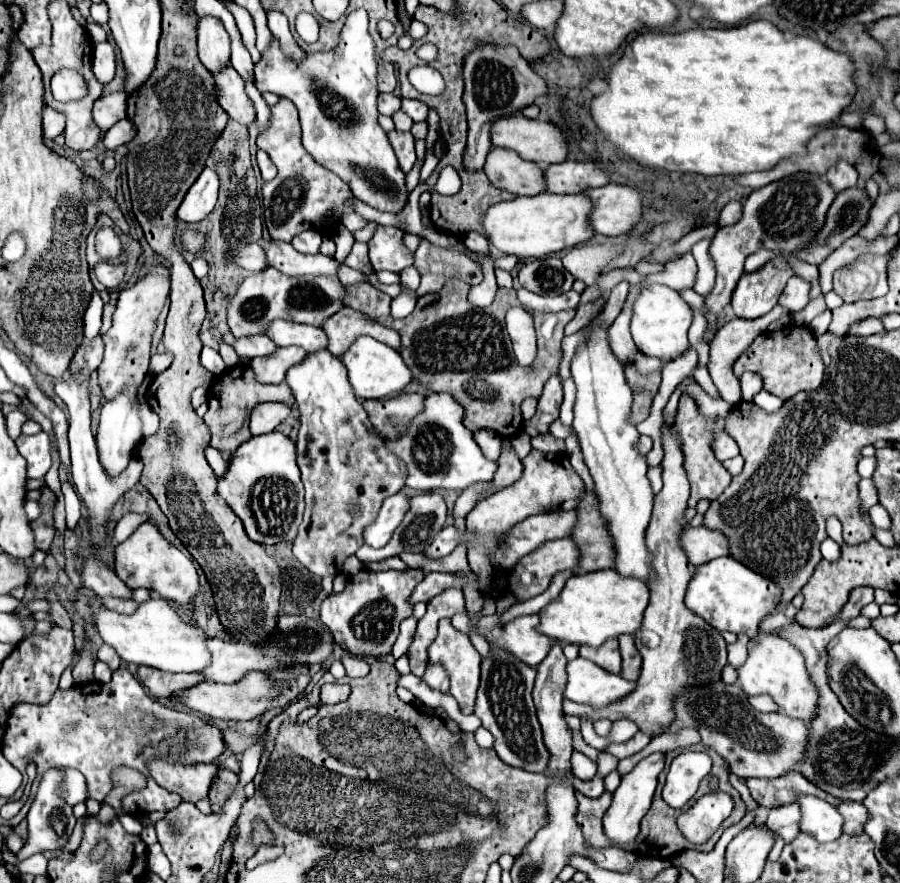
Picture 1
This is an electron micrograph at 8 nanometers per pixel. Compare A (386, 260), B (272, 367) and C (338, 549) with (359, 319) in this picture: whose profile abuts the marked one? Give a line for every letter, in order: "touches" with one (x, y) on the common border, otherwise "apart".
A: apart
B: apart
C: touches (333, 354)

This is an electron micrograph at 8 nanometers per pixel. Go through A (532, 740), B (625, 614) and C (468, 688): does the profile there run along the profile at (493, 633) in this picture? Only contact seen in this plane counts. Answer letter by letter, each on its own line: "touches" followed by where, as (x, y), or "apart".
A: touches (513, 655)
B: touches (541, 632)
C: touches (458, 629)

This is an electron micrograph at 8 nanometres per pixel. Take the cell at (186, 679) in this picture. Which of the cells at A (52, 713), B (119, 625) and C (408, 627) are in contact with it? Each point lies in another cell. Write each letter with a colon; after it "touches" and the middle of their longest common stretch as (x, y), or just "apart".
A: touches (145, 687)
B: touches (167, 670)
C: apart

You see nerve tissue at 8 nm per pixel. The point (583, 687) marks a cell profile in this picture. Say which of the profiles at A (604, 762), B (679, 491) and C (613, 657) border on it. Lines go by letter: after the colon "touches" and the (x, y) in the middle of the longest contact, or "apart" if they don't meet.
A: apart
B: touches (600, 707)
C: touches (598, 665)

